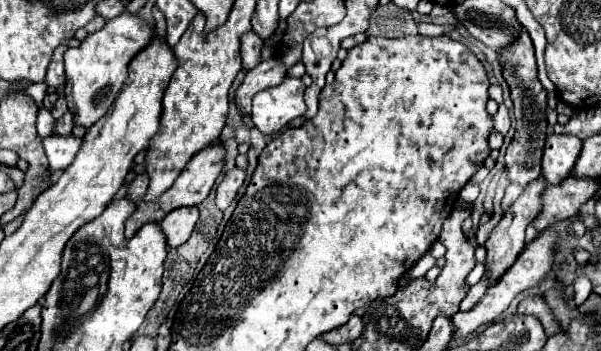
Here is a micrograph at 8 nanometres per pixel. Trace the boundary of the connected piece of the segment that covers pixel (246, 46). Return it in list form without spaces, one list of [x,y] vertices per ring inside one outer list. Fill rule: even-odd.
[[[253,31],[242,35],[240,39],[240,55],[242,55],[242,67],[244,71],[254,69],[260,61],[262,61],[262,39],[258,35],[254,35]]]

